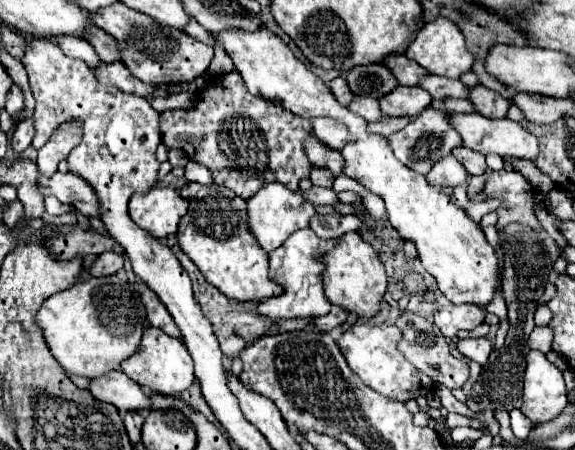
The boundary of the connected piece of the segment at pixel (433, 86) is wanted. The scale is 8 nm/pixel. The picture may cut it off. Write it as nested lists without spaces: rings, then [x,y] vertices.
[[[431,75],[425,77],[425,81],[421,81],[421,87],[425,91],[431,93],[433,99],[447,99],[447,97],[459,97],[459,99],[469,99],[469,87],[461,81],[453,81],[447,77],[439,77],[439,75]]]

